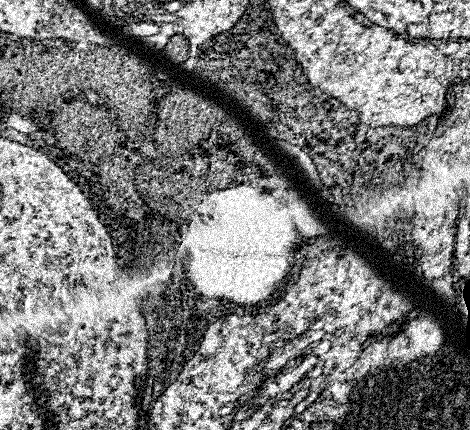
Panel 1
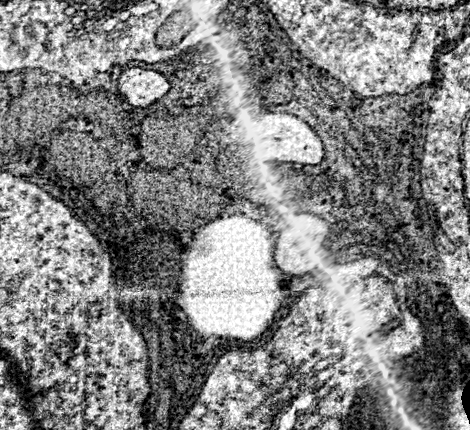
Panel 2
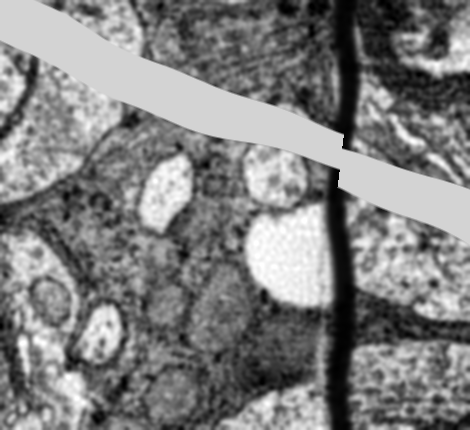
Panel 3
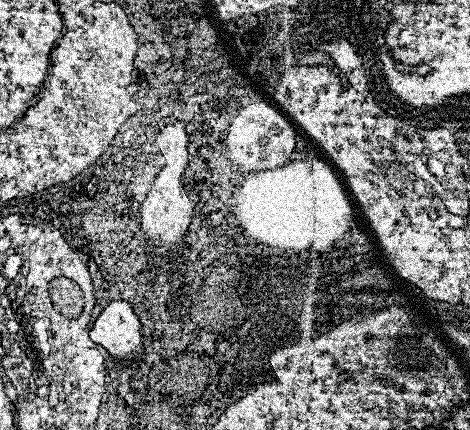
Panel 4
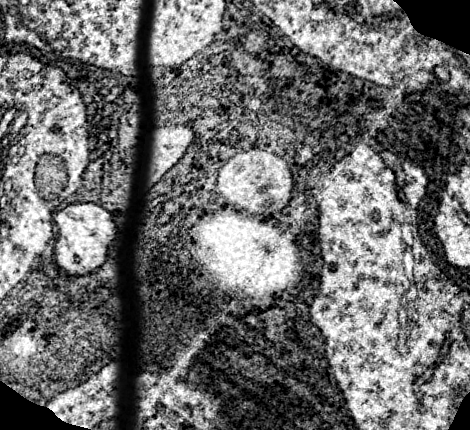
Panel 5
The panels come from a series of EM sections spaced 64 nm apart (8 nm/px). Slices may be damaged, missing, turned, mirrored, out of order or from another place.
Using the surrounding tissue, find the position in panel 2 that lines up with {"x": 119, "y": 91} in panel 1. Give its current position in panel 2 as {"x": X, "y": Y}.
{"x": 102, "y": 114}

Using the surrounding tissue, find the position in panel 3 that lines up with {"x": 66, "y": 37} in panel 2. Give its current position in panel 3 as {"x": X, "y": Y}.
{"x": 40, "y": 414}

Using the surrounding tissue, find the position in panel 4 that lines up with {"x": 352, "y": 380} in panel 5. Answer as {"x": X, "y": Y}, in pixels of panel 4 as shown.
{"x": 414, "y": 270}

